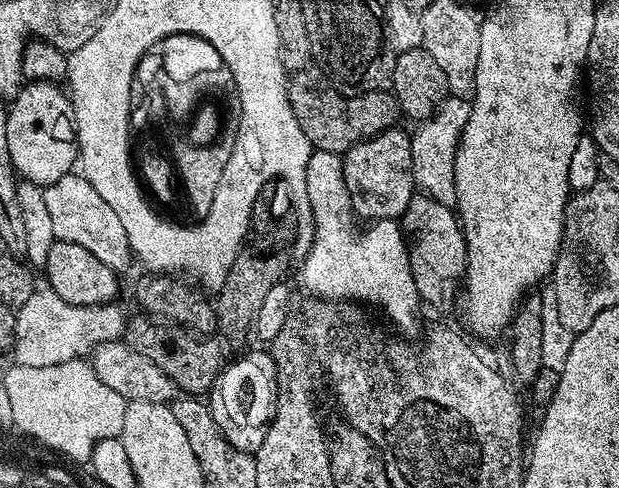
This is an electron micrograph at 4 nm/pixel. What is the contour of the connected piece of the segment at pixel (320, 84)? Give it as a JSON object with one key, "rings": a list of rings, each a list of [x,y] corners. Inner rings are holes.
{"rings":[[[316,65],[302,69],[299,78],[290,83],[288,101],[290,109],[294,109],[294,117],[298,117],[298,125],[302,125],[302,133],[306,133],[317,151],[349,151],[354,145],[372,139],[387,127],[393,126],[397,122],[396,115],[398,116],[396,96],[391,90],[341,95]]]}

